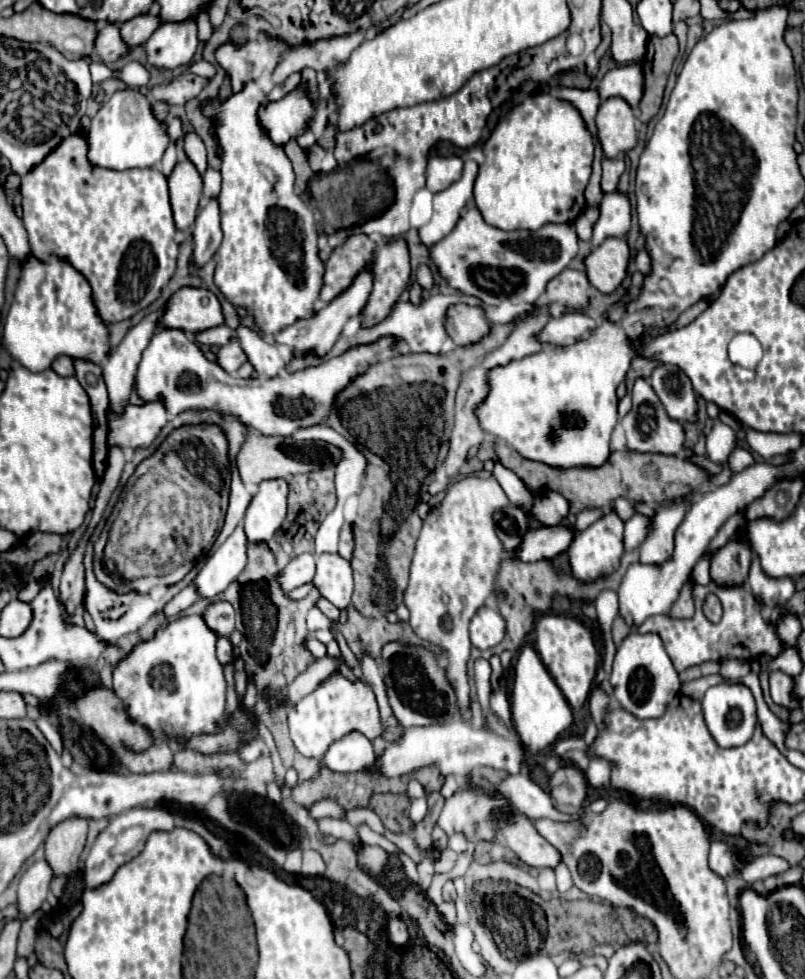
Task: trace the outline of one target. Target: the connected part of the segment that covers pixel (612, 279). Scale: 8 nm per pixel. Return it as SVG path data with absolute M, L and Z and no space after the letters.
M606 238L588 258L588 280L600 292L614 292L626 278L630 248L624 238Z

